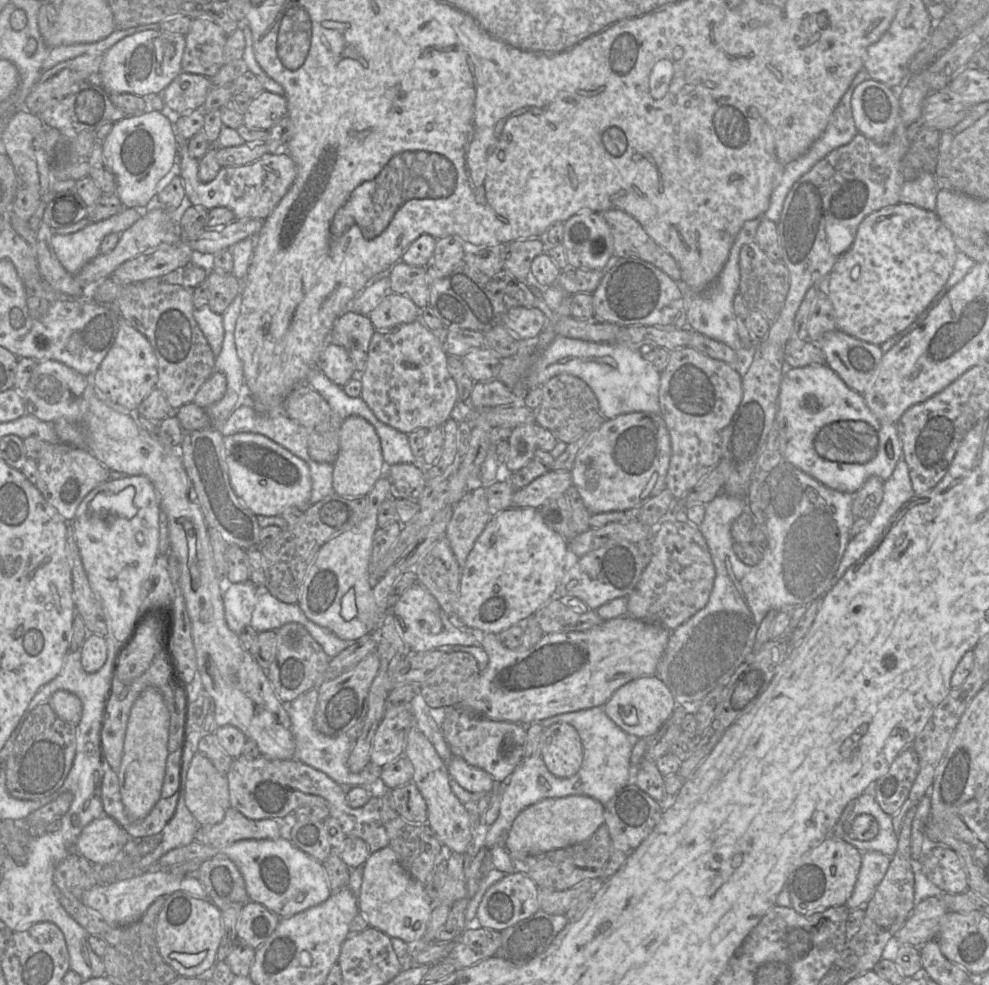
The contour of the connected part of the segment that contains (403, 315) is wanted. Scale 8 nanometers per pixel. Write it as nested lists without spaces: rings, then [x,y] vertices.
[[[390,293],[368,315],[376,330],[393,329],[420,320],[421,308],[407,296]]]

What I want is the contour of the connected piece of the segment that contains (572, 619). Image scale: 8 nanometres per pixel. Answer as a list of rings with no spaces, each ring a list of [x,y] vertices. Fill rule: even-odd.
[[[560,600],[552,601],[546,607],[539,608],[534,617],[545,634],[580,632],[605,622],[595,610],[577,613],[561,603]]]

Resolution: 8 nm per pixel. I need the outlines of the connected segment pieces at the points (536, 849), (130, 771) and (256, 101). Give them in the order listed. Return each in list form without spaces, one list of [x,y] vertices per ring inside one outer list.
[[[572,795],[542,800],[521,811],[505,838],[511,858],[562,849],[589,839],[604,823],[604,808],[589,796]]]
[[[147,687],[135,700],[128,719],[124,753],[118,772],[119,788],[127,816],[139,821],[145,818],[161,798],[168,757],[170,715],[161,693]]]
[[[266,90],[254,97],[244,112],[243,125],[251,129],[270,130],[288,113],[283,95]]]

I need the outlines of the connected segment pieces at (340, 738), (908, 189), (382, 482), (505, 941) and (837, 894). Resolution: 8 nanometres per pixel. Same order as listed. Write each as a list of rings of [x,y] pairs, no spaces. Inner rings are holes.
[[[317,689],[308,690],[290,703],[285,704],[295,741],[294,759],[324,772],[336,783],[345,788],[377,784],[377,792],[379,792],[378,789],[383,787],[380,782],[381,767],[369,762],[359,773],[353,773],[348,768],[348,758],[356,742],[353,733],[344,733],[331,737],[320,733],[316,729],[314,717],[318,700]]]
[[[924,171],[914,180],[904,183],[900,192],[899,202],[935,212],[938,191],[935,171],[934,173]]]
[[[382,475],[367,494],[368,506],[364,519],[358,525],[327,541],[320,547],[307,570],[302,584],[297,604],[300,606],[303,613],[309,620],[330,630],[342,640],[355,641],[364,635],[373,634],[375,631],[379,630],[382,624],[383,616],[379,615],[379,611],[374,601],[372,587],[369,583],[368,567],[372,552],[373,535],[378,529],[378,509],[387,498],[392,498],[389,491],[390,483],[386,476]],[[349,590],[353,590],[354,594],[354,615],[348,615],[342,610],[342,598]]]
[[[540,909],[529,918],[501,931],[502,942],[494,956],[514,965],[526,964],[543,953],[568,922],[565,915],[549,914]]]
[[[831,835],[805,853],[790,871],[784,888],[791,898],[791,907],[803,915],[823,912],[843,905],[851,897],[861,868],[862,853],[851,844]]]

